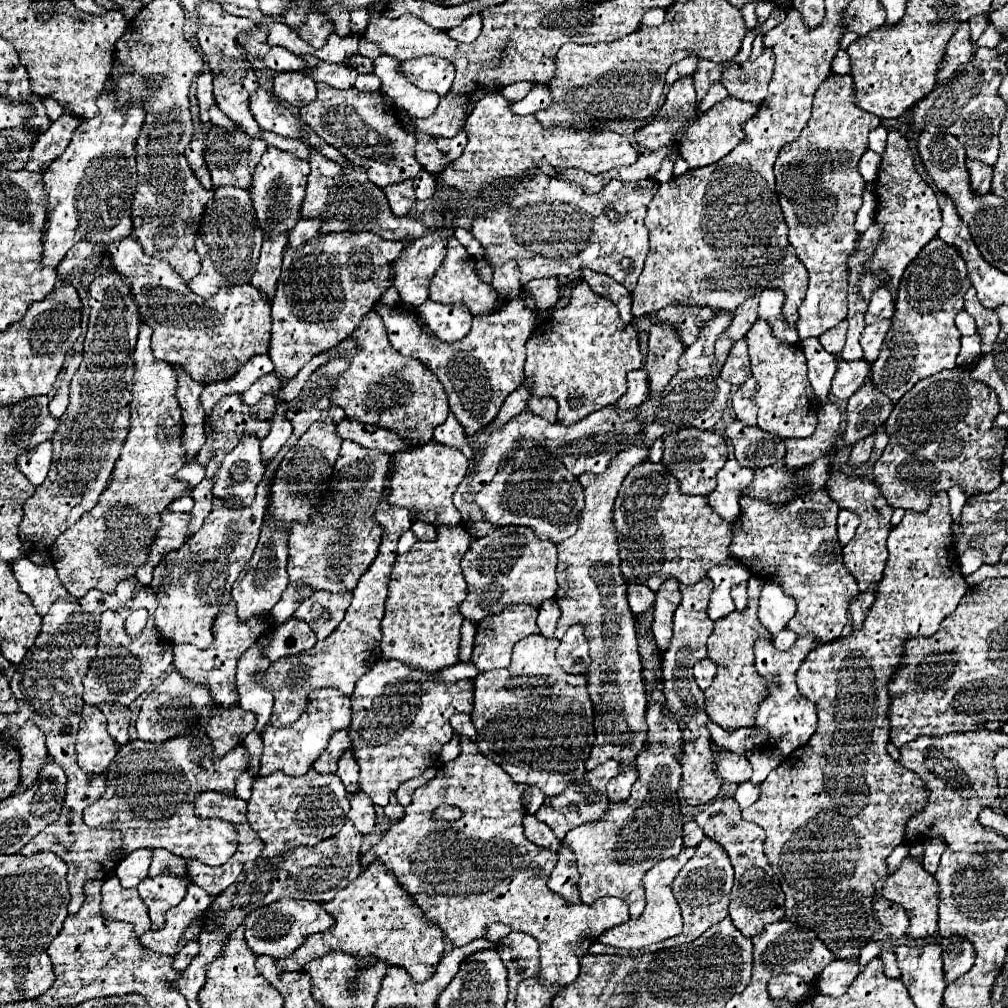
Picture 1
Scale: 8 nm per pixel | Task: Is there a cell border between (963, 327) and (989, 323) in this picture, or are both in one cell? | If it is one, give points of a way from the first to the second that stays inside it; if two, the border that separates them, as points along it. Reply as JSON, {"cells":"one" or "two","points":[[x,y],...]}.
{"cells":"two","points":[[964,310],[966,310],[970,315],[972,315],[972,317],[974,317],[977,332]]}

